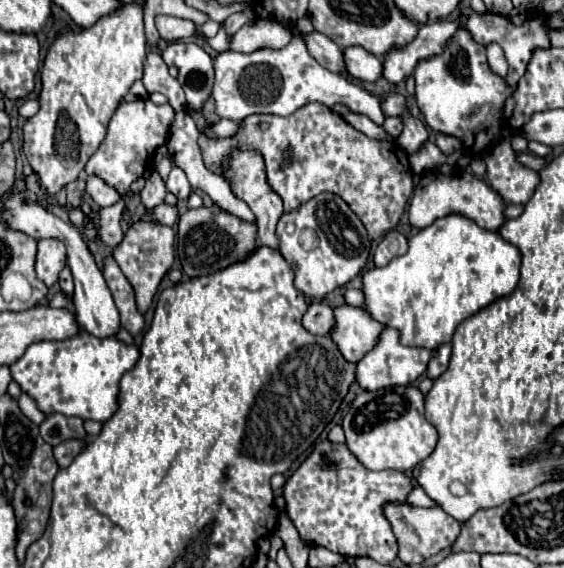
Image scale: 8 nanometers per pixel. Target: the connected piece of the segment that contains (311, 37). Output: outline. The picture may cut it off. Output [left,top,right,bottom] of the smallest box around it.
[283,21,345,75]

